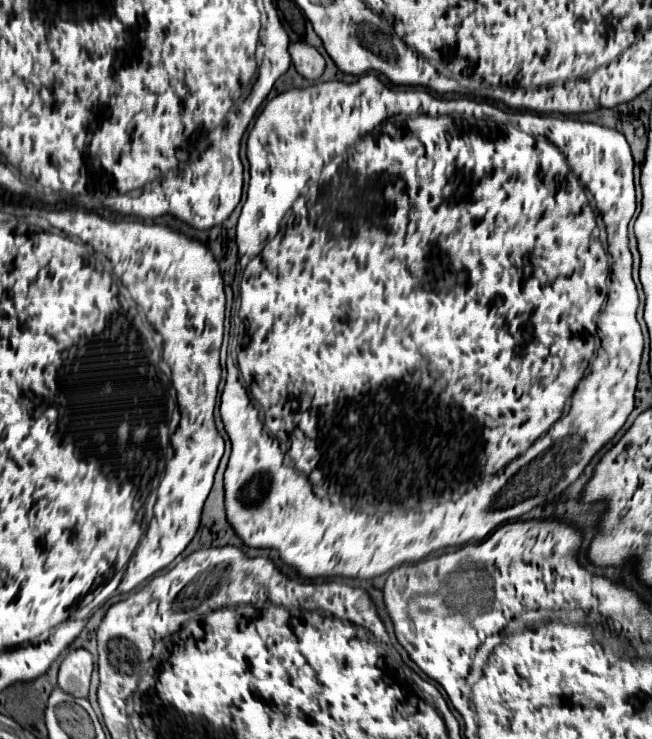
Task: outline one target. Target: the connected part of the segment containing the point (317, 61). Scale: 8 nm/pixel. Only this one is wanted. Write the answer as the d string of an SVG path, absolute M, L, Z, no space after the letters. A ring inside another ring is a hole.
M304 42L290 44L290 56L292 56L292 64L296 66L298 74L304 76L306 80L318 80L324 74L326 62L322 54L310 44L304 44Z

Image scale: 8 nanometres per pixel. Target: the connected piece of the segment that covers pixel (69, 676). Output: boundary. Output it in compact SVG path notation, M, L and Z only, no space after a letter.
M76 648L72 650L62 666L60 666L60 674L58 674L58 686L66 692L70 692L76 698L86 698L88 696L88 686L90 686L90 674L92 674L94 662L92 662L92 654L86 648Z

